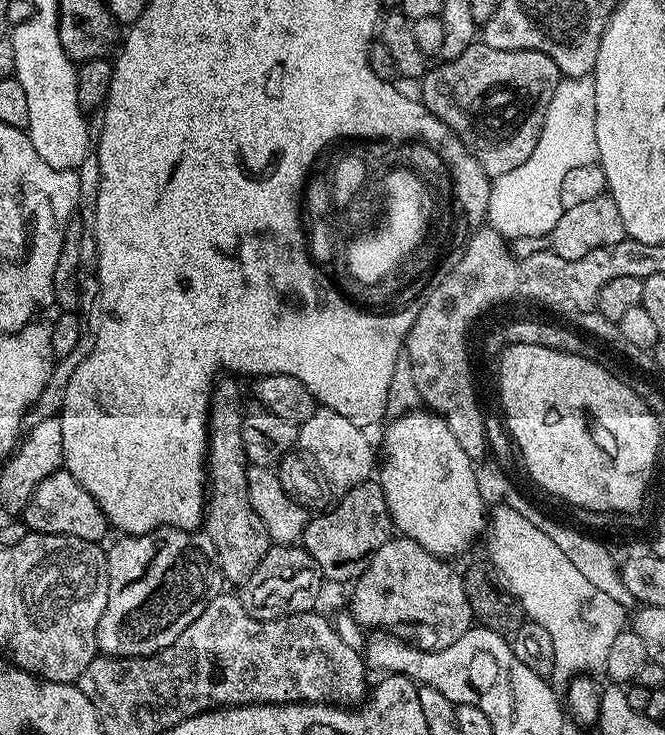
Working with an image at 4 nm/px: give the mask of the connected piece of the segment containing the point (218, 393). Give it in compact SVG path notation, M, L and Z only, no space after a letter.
M220 378L213 383L212 386L212 399L208 405L208 454L206 457L206 515L202 525L203 531L208 533L208 537L214 542L214 550L218 550L218 566L222 570L225 581L229 585L236 584L235 586L242 586L245 582L254 575L254 573L261 571L264 560L264 555L267 554L268 548L270 549L270 541L266 534L266 526L262 526L262 518L258 518L258 514L254 514L254 508L250 506L248 498L248 470L249 462L244 453L242 446L242 418L244 417L246 408L245 405L240 405L240 388L235 384L237 381L232 378Z

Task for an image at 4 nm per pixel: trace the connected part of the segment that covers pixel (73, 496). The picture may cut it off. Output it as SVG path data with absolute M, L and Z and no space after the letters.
M66 470L50 474L38 482L34 494L30 494L30 502L26 502L22 519L29 532L73 536L93 542L103 541L103 536L110 532L106 514L102 514L98 502L94 502L87 490Z

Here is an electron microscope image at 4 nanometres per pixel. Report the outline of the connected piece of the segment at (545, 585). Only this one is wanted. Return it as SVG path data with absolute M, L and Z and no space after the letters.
M495 506L487 513L487 536L488 556L492 559L490 568L500 587L520 605L525 617L537 623L538 626L542 626L554 642L551 679L557 685L564 686L576 676L603 673L604 663L610 654L610 646L614 643L614 638L618 638L618 634L625 631L625 608L618 602L614 602L614 598L608 597L603 590L597 590L573 566L570 558L566 558L566 554L558 550L558 545L547 534L542 534L542 530L537 530L528 519L520 517L515 510L510 510L510 506Z

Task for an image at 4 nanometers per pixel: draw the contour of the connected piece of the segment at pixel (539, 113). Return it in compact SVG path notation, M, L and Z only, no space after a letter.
M477 42L471 44L466 50L462 50L462 54L458 54L458 58L444 60L437 68L429 67L418 84L421 96L419 99L422 101L423 107L430 110L430 114L434 114L439 120L446 122L446 126L450 126L450 130L454 130L456 137L464 143L466 150L470 150L470 154L476 159L478 166L482 166L484 173L490 178L495 178L502 174L510 174L510 170L522 166L522 162L526 162L526 158L530 158L534 146L538 146L538 138L542 134L542 122L546 118L550 98L554 98L554 90L558 90L561 79L558 66L554 66L554 62L550 62L550 58L546 58L546 54L538 54L534 50L494 50L494 46L486 46L482 42Z

